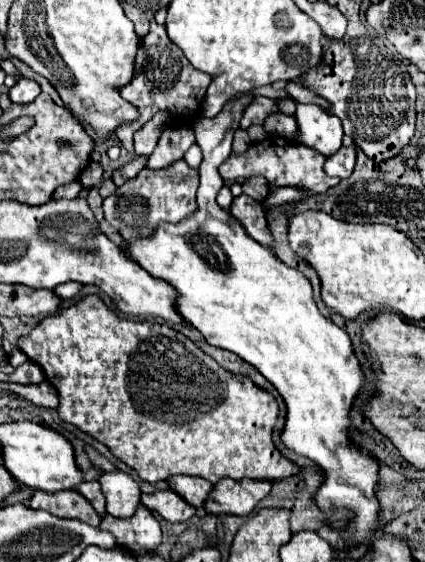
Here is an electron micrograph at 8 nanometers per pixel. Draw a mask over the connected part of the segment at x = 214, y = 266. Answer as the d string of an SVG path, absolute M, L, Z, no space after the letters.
M243 94L239 100L227 102L225 108L223 108L215 118L199 118L199 120L195 122L195 126L193 126L197 144L199 144L201 150L203 150L203 162L201 162L201 166L199 166L201 184L199 184L199 192L197 192L197 198L199 198L197 212L193 212L189 218L185 218L185 220L177 222L177 224L161 222L161 224L155 228L153 236L149 236L149 238L143 238L143 240L129 240L127 246L123 248L123 254L125 254L129 260L133 260L135 264L139 264L141 268L145 268L153 278L165 280L167 284L171 284L171 286L177 290L177 298L175 298L175 308L177 308L177 312L183 316L183 320L187 320L193 328L197 328L197 330L203 334L203 338L205 338L211 346L227 348L229 352L235 352L235 354L237 354L239 358L243 358L245 362L253 364L253 366L255 366L255 368L257 368L257 370L259 370L259 372L277 388L277 392L283 396L283 400L285 400L285 404L287 404L287 422L285 422L285 428L283 428L283 432L281 432L283 444L285 444L289 450L293 450L293 452L297 452L297 454L301 454L301 456L307 456L309 460L313 460L315 464L319 464L319 466L323 468L323 472L325 472L325 482L323 482L323 486L319 488L319 492L317 492L317 496L315 496L315 502L321 506L321 510L323 510L325 514L331 514L335 506L347 506L347 508L351 508L351 510L355 512L355 518L349 522L347 532L349 532L351 538L363 540L363 538L369 538L369 536L373 534L373 528L377 526L377 510L379 510L379 502L377 502L377 498L375 498L375 486L377 486L377 460L371 458L371 456L367 456L367 454L361 454L359 450L355 450L353 446L347 444L347 442L349 442L349 438L347 438L349 416L347 416L347 414L349 414L349 408L351 408L353 398L357 396L357 392L359 392L359 388L361 388L361 384L363 384L363 372L361 372L359 362L357 362L357 358L355 358L355 354L353 354L351 340L349 340L349 336L347 336L339 326L335 326L331 320L327 320L325 316L321 316L321 312L317 310L317 306L315 306L315 302L313 302L313 290L311 290L309 280L307 280L299 270L295 270L295 268L283 264L281 260L277 260L277 258L269 252L269 248L265 248L265 246L261 246L259 242L255 242L255 240L243 230L243 226L241 226L237 220L231 220L231 216L227 214L227 210L223 210L223 208L215 202L215 196L217 196L217 192L219 192L221 186L223 186L223 180L221 180L217 168L219 168L221 162L225 162L225 160L229 158L229 154L231 154L231 142L233 142L233 132L237 130L239 120L241 120L245 108L253 102L253 98L255 98L253 94Z

